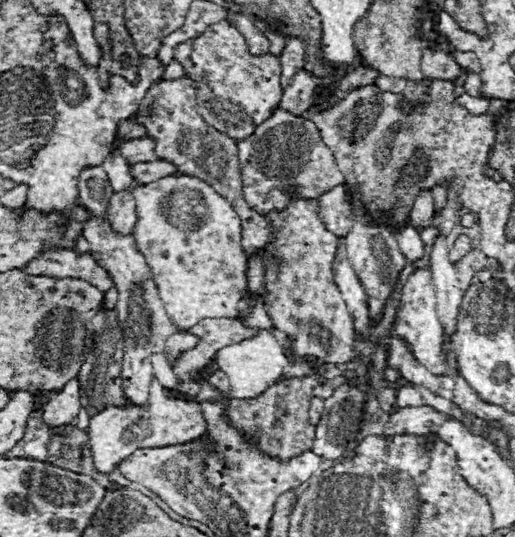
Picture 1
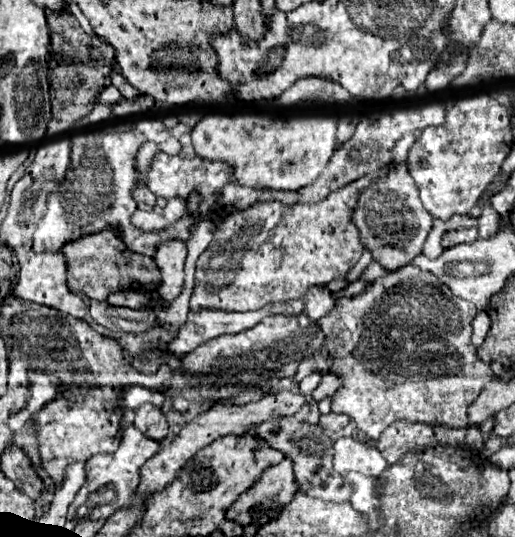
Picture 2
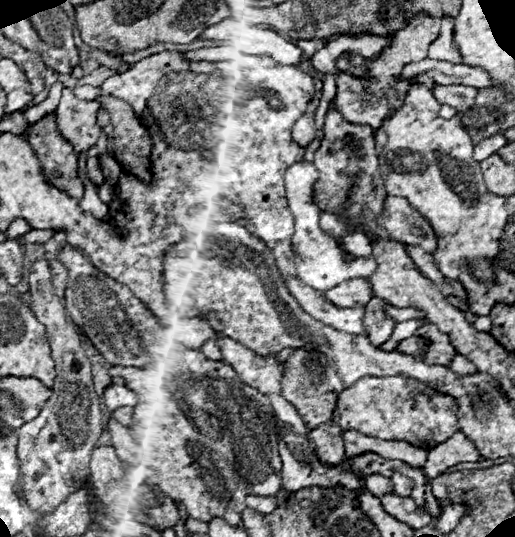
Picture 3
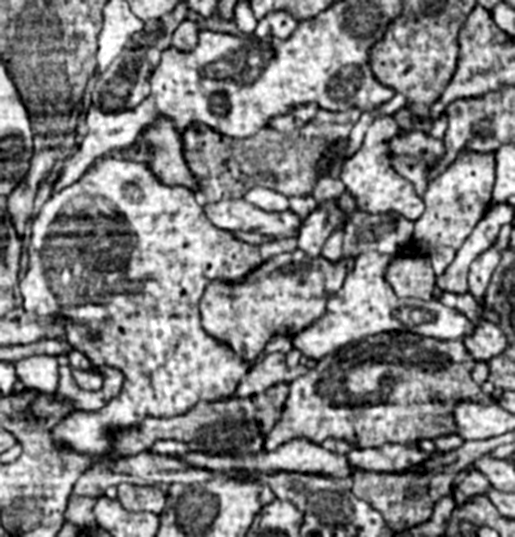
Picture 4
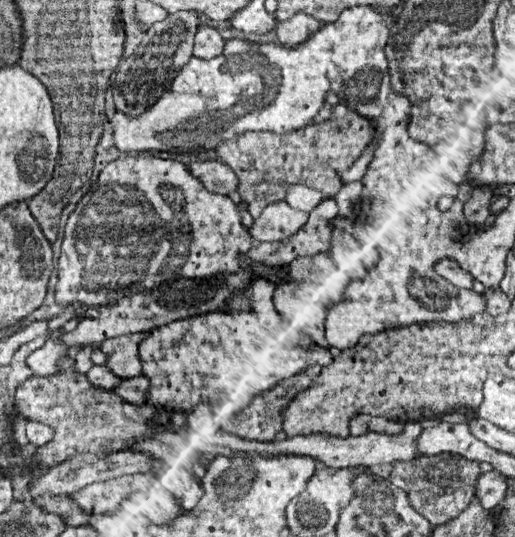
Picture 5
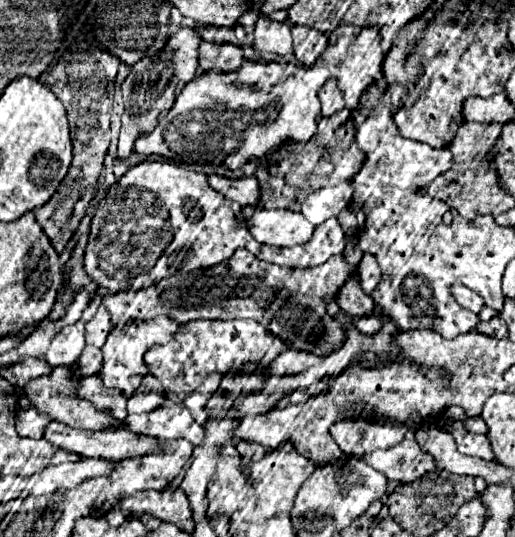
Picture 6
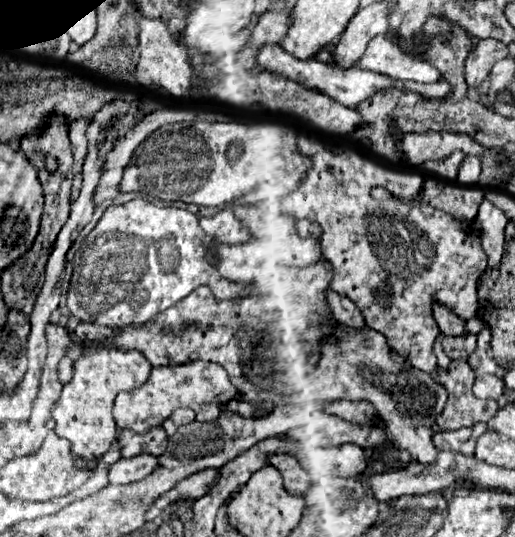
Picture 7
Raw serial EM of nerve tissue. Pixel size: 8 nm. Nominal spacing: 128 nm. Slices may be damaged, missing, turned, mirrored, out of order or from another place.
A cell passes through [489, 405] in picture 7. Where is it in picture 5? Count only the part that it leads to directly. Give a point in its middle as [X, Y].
[426, 371]

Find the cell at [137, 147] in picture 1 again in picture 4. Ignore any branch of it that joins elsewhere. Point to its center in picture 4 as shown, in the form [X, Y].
[349, 205]

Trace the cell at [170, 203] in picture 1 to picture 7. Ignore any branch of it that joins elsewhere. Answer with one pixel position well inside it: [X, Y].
[257, 263]

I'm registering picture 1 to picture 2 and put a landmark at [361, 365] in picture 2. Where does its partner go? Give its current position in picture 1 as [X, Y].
[411, 199]

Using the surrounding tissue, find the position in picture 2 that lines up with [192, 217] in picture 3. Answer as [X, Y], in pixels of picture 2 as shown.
[185, 251]

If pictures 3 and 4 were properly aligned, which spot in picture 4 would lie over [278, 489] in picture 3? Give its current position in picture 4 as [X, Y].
[472, 348]

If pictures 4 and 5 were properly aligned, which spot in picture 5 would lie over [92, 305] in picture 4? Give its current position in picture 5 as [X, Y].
[118, 295]

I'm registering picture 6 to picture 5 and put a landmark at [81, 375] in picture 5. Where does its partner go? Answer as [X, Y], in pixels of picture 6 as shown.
[85, 373]

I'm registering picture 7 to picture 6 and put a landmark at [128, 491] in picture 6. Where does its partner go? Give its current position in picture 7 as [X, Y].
[103, 536]

